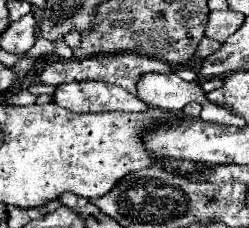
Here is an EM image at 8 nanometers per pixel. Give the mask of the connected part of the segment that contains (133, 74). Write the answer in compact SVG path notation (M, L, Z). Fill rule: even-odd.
M110 54L110 56L94 56L94 58L86 58L86 60L72 58L68 62L54 62L54 64L50 64L50 66L44 68L44 72L42 72L40 78L42 78L42 84L48 84L48 86L60 86L60 84L84 82L84 80L100 80L100 82L116 84L116 86L124 88L126 92L138 96L136 84L140 80L140 76L144 76L148 72L172 74L174 68L168 62L146 58L146 56L138 56L138 54Z

